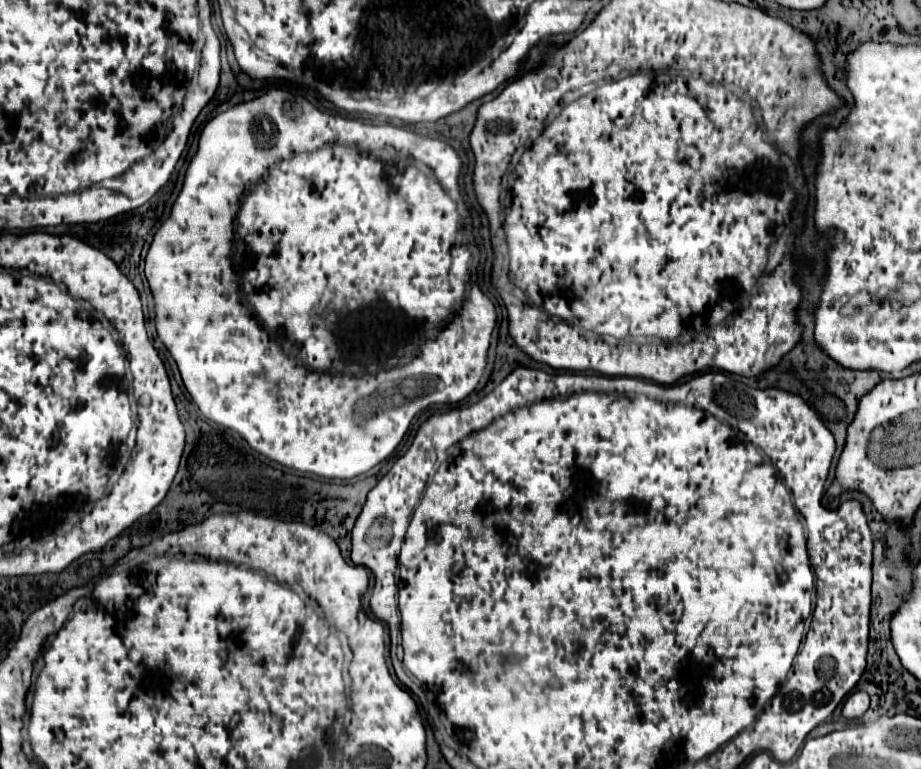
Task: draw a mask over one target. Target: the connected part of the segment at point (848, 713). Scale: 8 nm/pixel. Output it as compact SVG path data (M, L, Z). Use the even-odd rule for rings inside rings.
M852 692L842 706L842 716L844 718L860 718L868 710L868 706L870 706L870 696L866 692Z

